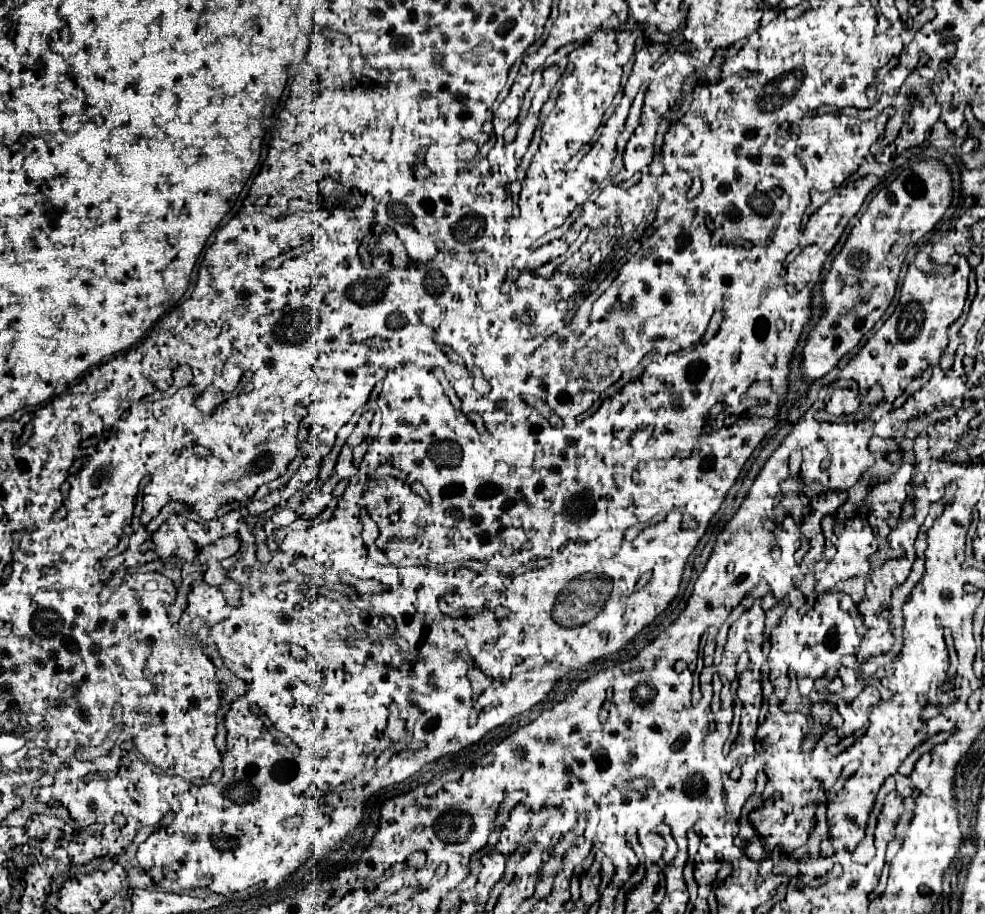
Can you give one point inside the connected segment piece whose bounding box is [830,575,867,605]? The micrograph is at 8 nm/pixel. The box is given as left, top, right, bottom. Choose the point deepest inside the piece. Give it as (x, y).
(855, 587)

